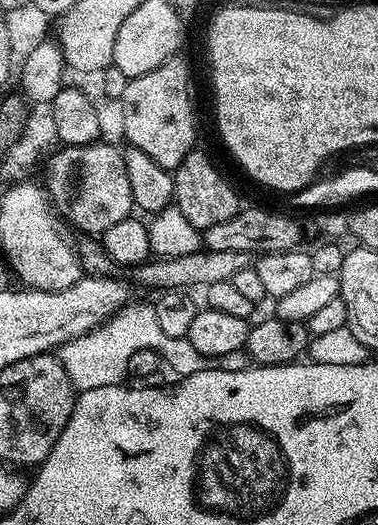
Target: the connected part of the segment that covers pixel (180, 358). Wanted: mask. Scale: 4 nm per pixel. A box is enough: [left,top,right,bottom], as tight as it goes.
[56,301,208,393]

